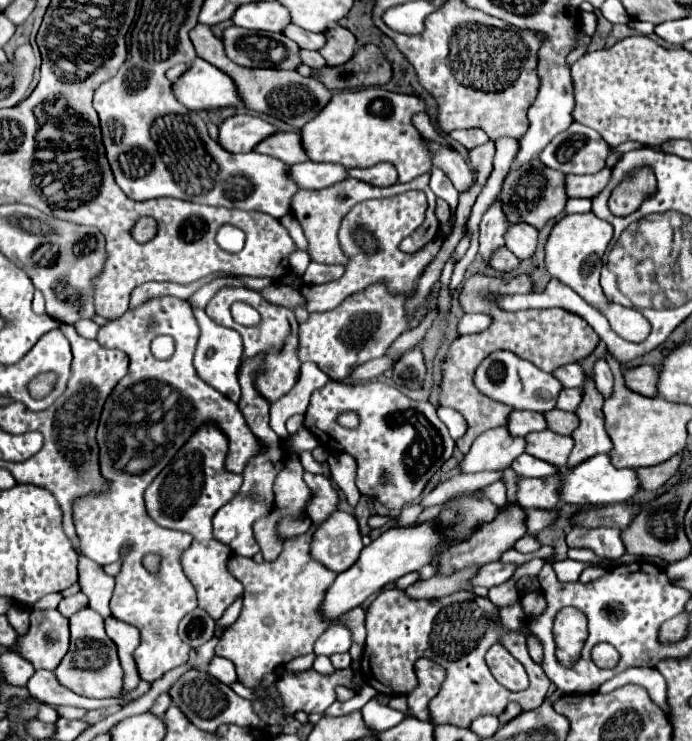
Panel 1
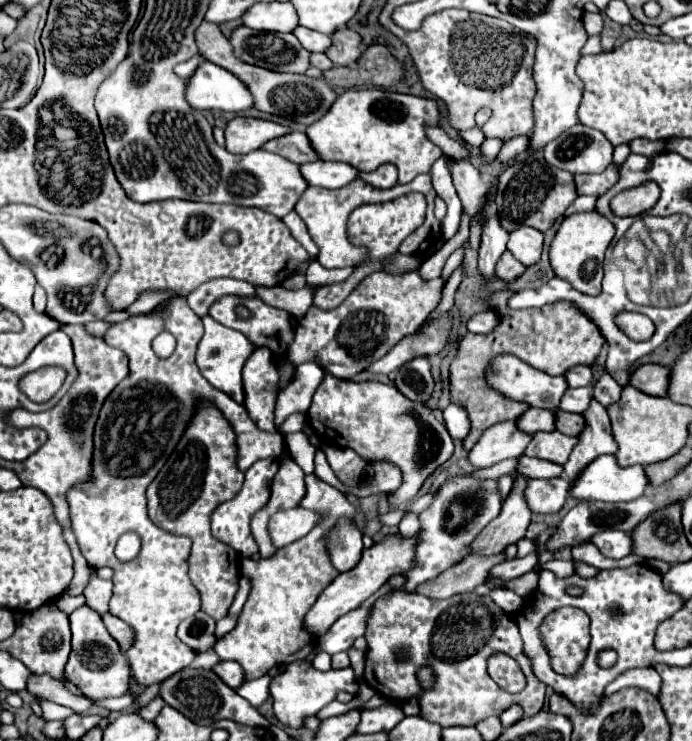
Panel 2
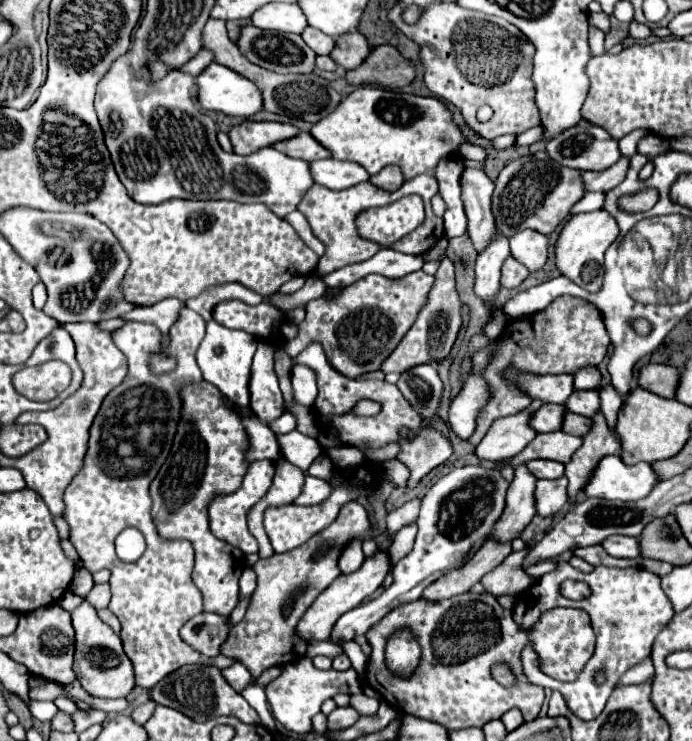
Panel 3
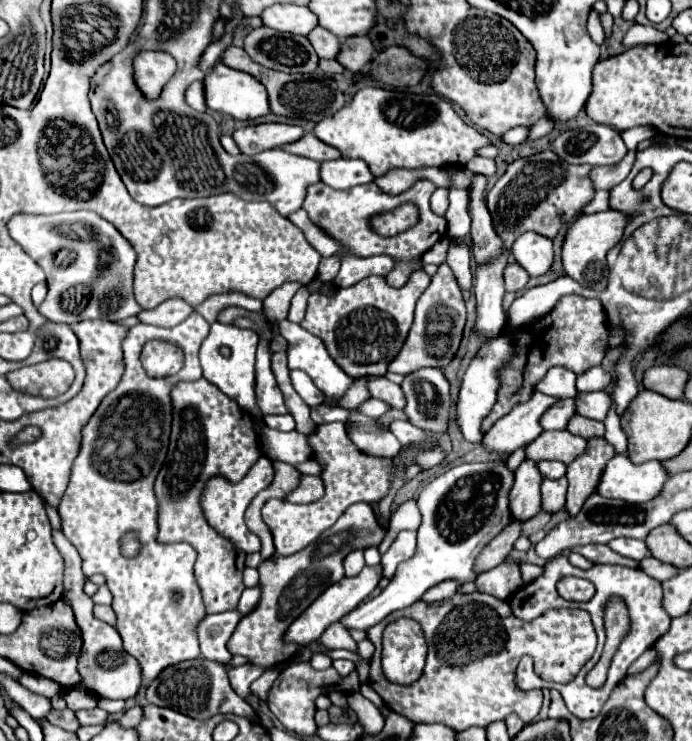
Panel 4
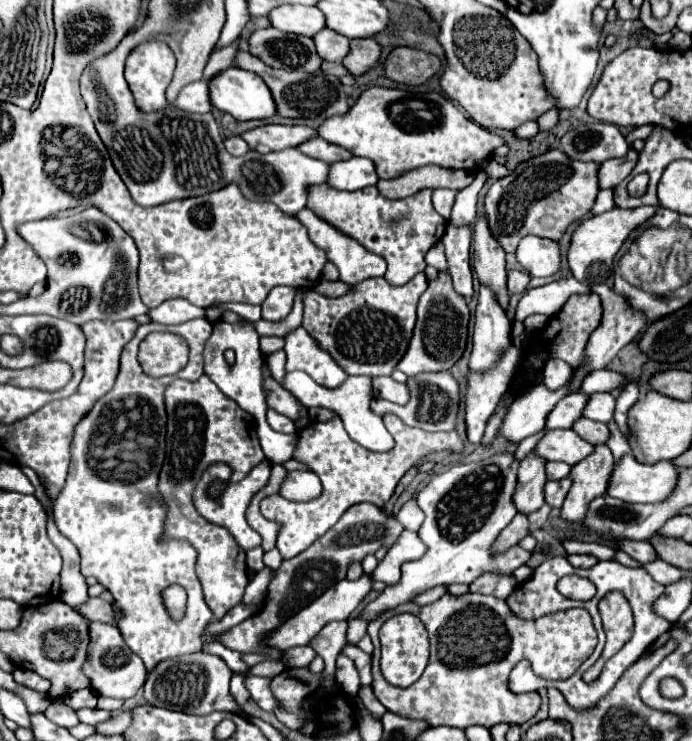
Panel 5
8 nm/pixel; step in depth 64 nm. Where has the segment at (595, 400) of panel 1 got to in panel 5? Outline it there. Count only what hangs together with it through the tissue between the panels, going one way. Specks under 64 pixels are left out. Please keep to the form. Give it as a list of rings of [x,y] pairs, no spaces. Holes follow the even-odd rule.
[[[596,446],[588,458],[572,466],[572,488],[564,500],[560,518],[572,524],[580,524],[580,520],[584,520],[584,512],[588,512],[588,504],[596,496],[606,494],[608,476],[612,476],[612,468],[614,460],[608,446]]]

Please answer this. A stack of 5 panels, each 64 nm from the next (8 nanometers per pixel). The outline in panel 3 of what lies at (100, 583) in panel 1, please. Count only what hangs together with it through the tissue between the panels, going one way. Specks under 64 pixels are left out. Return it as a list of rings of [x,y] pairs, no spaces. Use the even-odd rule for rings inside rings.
[[[96,584],[96,586],[92,588],[92,592],[86,596],[86,600],[88,600],[96,610],[106,608],[108,602],[110,602],[110,586],[108,586],[108,584]]]

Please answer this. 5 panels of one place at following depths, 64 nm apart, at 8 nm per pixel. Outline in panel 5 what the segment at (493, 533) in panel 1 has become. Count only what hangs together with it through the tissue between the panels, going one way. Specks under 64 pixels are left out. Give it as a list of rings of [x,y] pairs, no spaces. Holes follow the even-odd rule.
[[[534,450],[520,462],[514,504],[522,514],[530,514],[544,504],[544,484],[548,482],[544,464],[546,460],[540,458]]]

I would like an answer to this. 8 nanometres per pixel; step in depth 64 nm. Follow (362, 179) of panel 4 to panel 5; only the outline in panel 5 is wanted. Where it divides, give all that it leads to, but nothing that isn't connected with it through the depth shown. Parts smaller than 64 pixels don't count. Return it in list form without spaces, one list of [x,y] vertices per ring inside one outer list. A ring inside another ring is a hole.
[[[350,158],[344,162],[330,164],[330,178],[328,184],[338,190],[360,190],[366,186],[376,186],[378,174],[376,166],[368,158]]]

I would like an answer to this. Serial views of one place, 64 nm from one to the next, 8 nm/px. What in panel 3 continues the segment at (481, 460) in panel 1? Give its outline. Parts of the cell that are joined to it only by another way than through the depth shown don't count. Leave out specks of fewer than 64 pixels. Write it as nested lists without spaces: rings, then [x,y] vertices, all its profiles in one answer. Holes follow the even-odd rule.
[[[534,400],[524,412],[496,420],[482,442],[476,446],[476,454],[488,460],[506,460],[522,452],[522,448],[536,436],[536,430],[530,428],[528,420],[540,406],[540,400]]]

